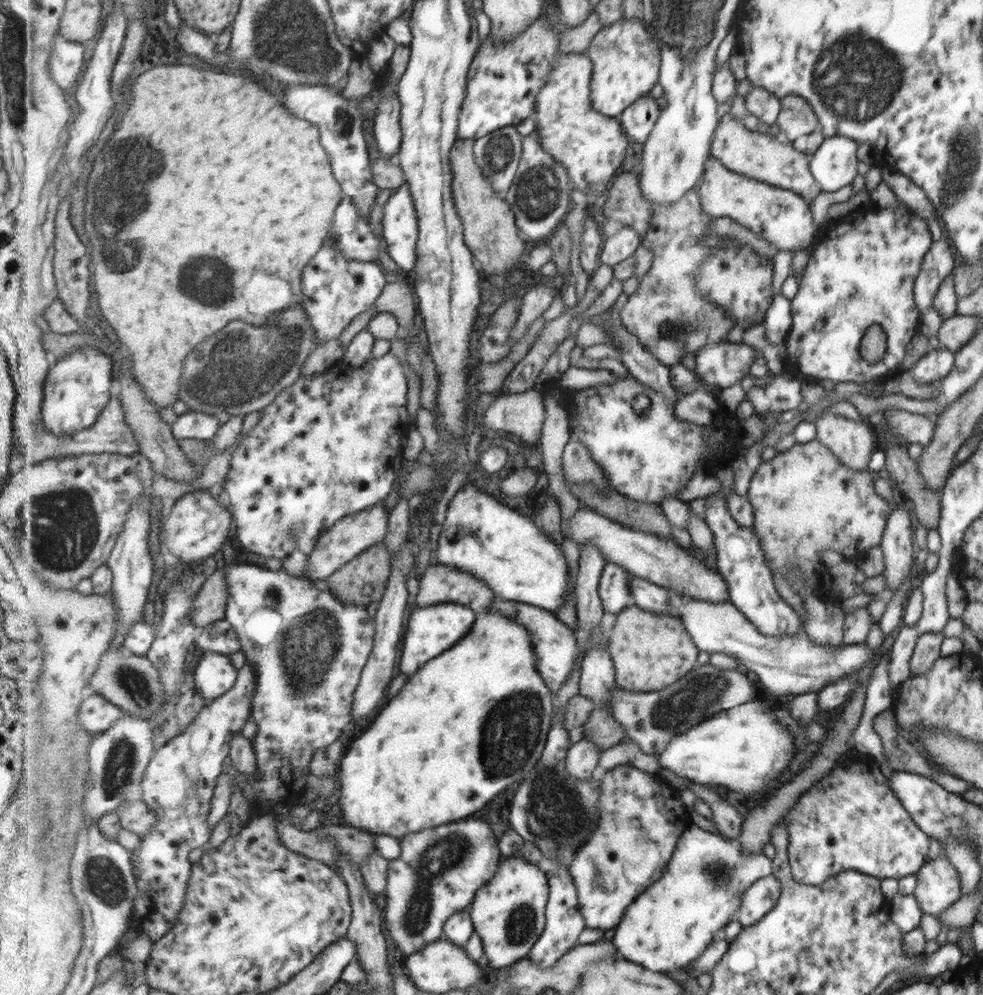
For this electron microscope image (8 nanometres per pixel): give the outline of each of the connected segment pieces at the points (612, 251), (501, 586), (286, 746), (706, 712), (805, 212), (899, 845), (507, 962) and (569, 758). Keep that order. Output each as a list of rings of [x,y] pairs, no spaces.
[[[623,224],[623,227],[613,236],[605,239],[600,254],[600,261],[603,265],[607,264],[615,267],[620,262],[633,257],[633,254],[637,252],[637,248],[641,244],[643,244],[643,240],[635,232],[635,227]]]
[[[463,484],[448,504],[437,547],[435,564],[459,568],[473,574],[475,578],[483,579],[495,591],[496,596],[504,600],[525,602],[555,614],[567,598],[565,594],[569,592],[571,576],[569,564],[565,564],[567,556],[563,546],[542,527],[540,521],[507,508],[503,502],[479,490],[475,484]]]
[[[245,563],[225,565],[225,571],[227,571],[228,582],[228,603],[226,608],[226,619],[234,626],[234,629],[238,631],[240,641],[242,642],[242,652],[245,654],[247,663],[253,663],[257,671],[258,676],[258,689],[254,696],[252,706],[252,720],[257,725],[257,736],[253,740],[255,754],[258,762],[258,771],[254,774],[246,774],[246,772],[238,772],[235,780],[238,786],[242,789],[243,794],[251,804],[253,815],[264,814],[261,806],[265,803],[270,804],[270,808],[267,810],[276,810],[276,804],[291,805],[293,807],[297,805],[297,800],[301,798],[301,794],[307,787],[307,776],[311,774],[310,764],[314,761],[314,754],[317,753],[319,748],[327,748],[331,746],[333,742],[337,742],[337,738],[341,736],[354,721],[354,694],[360,683],[362,677],[362,670],[370,660],[370,656],[375,646],[374,636],[376,635],[376,621],[371,620],[369,612],[363,604],[346,604],[339,599],[333,591],[329,591],[328,588],[317,585],[311,580],[301,579],[289,575],[283,568],[273,572],[273,570],[267,570],[262,565],[247,565]]]
[[[707,663],[695,667],[674,685],[660,691],[635,692],[618,687],[610,700],[609,709],[613,711],[613,718],[624,727],[628,737],[634,740],[645,754],[657,755],[665,752],[669,743],[678,734],[683,734],[687,729],[707,720],[721,710],[749,701],[751,692],[751,684],[742,669],[721,670]]]
[[[712,158],[710,165],[704,169],[697,193],[702,209],[713,219],[732,218],[751,233],[763,237],[777,251],[807,249],[814,238],[816,226],[808,201],[790,190],[727,170],[716,158]]]
[[[861,754],[857,762],[853,761],[847,768],[835,767],[832,771],[825,773],[817,783],[814,783],[810,789],[804,791],[789,812],[783,816],[786,822],[787,832],[789,834],[789,842],[786,845],[786,854],[788,857],[788,865],[793,878],[803,884],[821,885],[823,881],[834,874],[841,873],[846,870],[855,870],[861,873],[871,875],[873,878],[903,878],[907,875],[913,875],[918,872],[927,856],[927,844],[929,838],[925,836],[925,832],[914,823],[914,819],[910,817],[909,811],[902,805],[898,796],[891,790],[887,778],[883,777],[879,772],[878,764],[869,756]]]
[[[503,857],[498,872],[489,884],[477,892],[470,908],[491,972],[515,965],[525,956],[529,956],[546,929],[546,908],[549,900],[550,879],[545,869],[525,857]]]
[[[582,738],[571,745],[565,757],[566,769],[579,780],[594,780],[597,777],[602,750],[590,740]]]

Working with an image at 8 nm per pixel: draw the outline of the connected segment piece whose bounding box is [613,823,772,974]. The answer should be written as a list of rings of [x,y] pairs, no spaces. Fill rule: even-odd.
[[[689,823],[666,872],[658,881],[659,884],[651,885],[647,892],[643,892],[631,904],[631,910],[627,910],[623,922],[615,930],[613,944],[617,946],[618,953],[623,954],[627,960],[639,962],[648,970],[665,974],[673,970],[683,970],[705,951],[705,946],[713,940],[715,932],[731,922],[731,916],[739,909],[746,889],[756,880],[771,874],[770,858],[761,853],[744,855],[737,838],[723,840],[721,836],[715,836],[714,833]]]

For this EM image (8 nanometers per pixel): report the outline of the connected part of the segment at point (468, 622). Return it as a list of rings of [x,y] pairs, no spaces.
[[[439,603],[413,609],[400,649],[397,672],[412,677],[423,665],[457,645],[474,628],[476,620],[477,613],[471,607],[459,603]]]

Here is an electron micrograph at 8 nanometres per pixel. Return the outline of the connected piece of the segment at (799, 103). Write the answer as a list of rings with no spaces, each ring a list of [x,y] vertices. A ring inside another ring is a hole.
[[[790,96],[779,99],[779,104],[774,124],[777,125],[779,137],[786,142],[809,134],[818,125],[817,115],[805,99]]]

